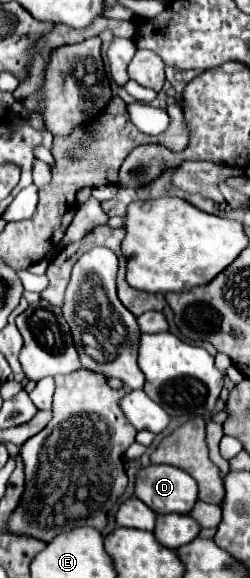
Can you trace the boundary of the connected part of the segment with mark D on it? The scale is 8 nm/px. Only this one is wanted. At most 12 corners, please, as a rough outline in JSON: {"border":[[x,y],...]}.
{"border":[[151,464],[135,494],[157,514],[189,514],[197,482],[175,466]]}

